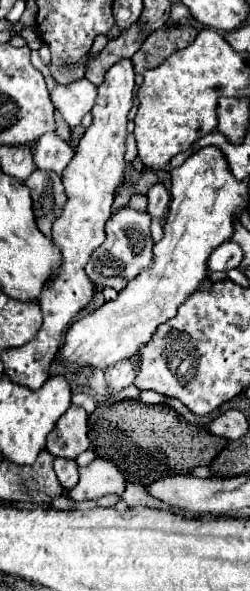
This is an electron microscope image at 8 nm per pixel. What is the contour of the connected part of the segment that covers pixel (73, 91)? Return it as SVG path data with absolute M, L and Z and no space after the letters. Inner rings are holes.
M85 77L77 79L77 83L57 85L51 91L51 101L55 109L61 111L69 127L77 127L81 123L81 117L93 109L95 97L97 97L97 85L89 83Z

